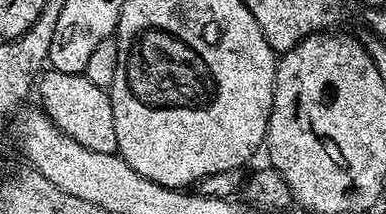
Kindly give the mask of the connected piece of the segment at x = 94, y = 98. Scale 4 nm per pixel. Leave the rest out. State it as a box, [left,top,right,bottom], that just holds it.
[36,70,117,154]

